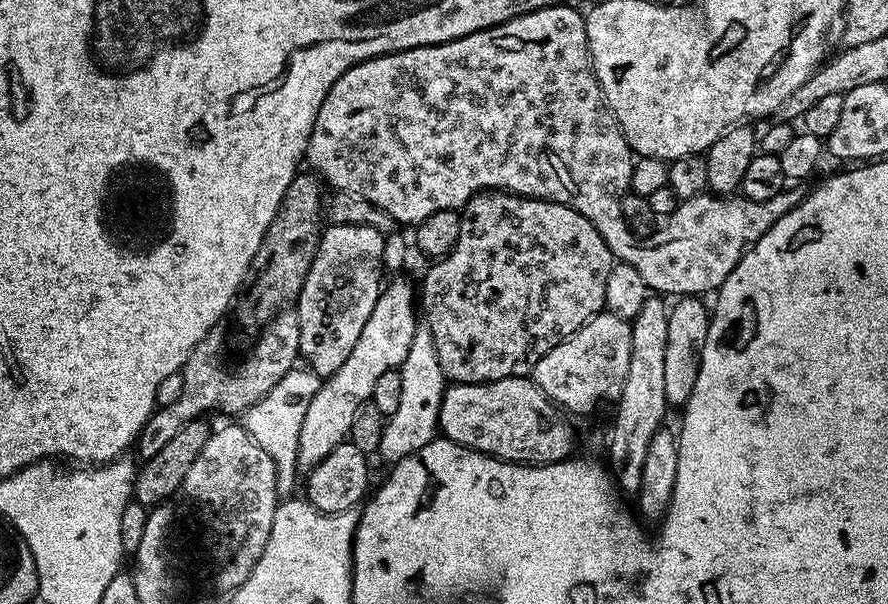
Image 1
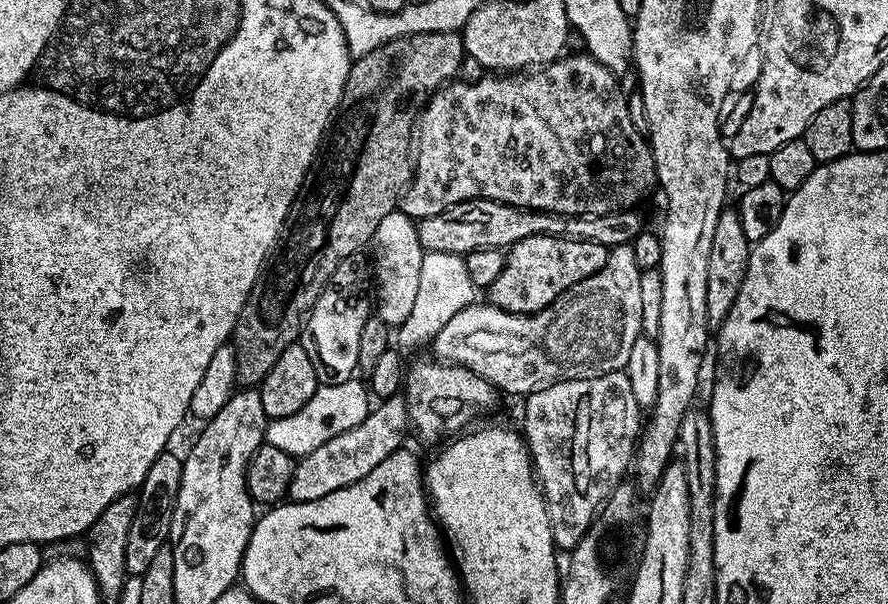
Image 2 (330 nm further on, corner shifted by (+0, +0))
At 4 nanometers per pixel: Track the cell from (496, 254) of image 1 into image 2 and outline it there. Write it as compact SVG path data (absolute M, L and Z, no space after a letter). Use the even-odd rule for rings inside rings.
M538 234L522 238L522 242L507 249L502 274L486 290L487 303L514 314L534 314L553 304L570 286L590 278L590 274L598 274L606 266L609 251L606 246L598 246L598 242L568 240L565 236Z

